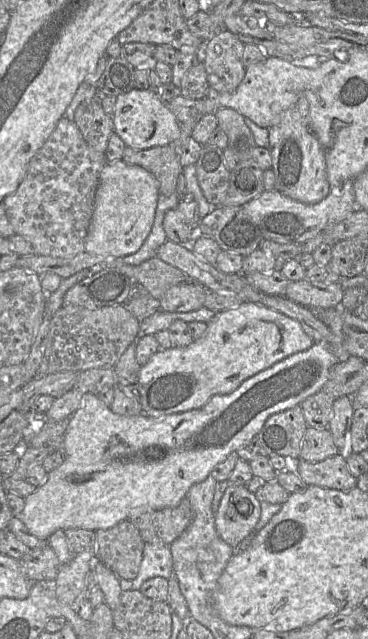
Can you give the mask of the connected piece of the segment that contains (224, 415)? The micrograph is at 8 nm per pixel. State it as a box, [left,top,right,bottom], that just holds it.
[20,331,345,540]

